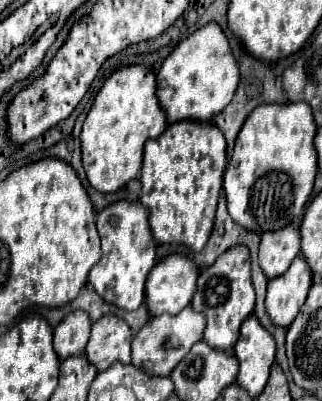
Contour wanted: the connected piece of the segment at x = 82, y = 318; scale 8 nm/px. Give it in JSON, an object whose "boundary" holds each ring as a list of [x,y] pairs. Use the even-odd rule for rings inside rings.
{"boundary":[[[72,311],[54,329],[54,351],[60,359],[84,353],[92,321],[86,311]]]}

